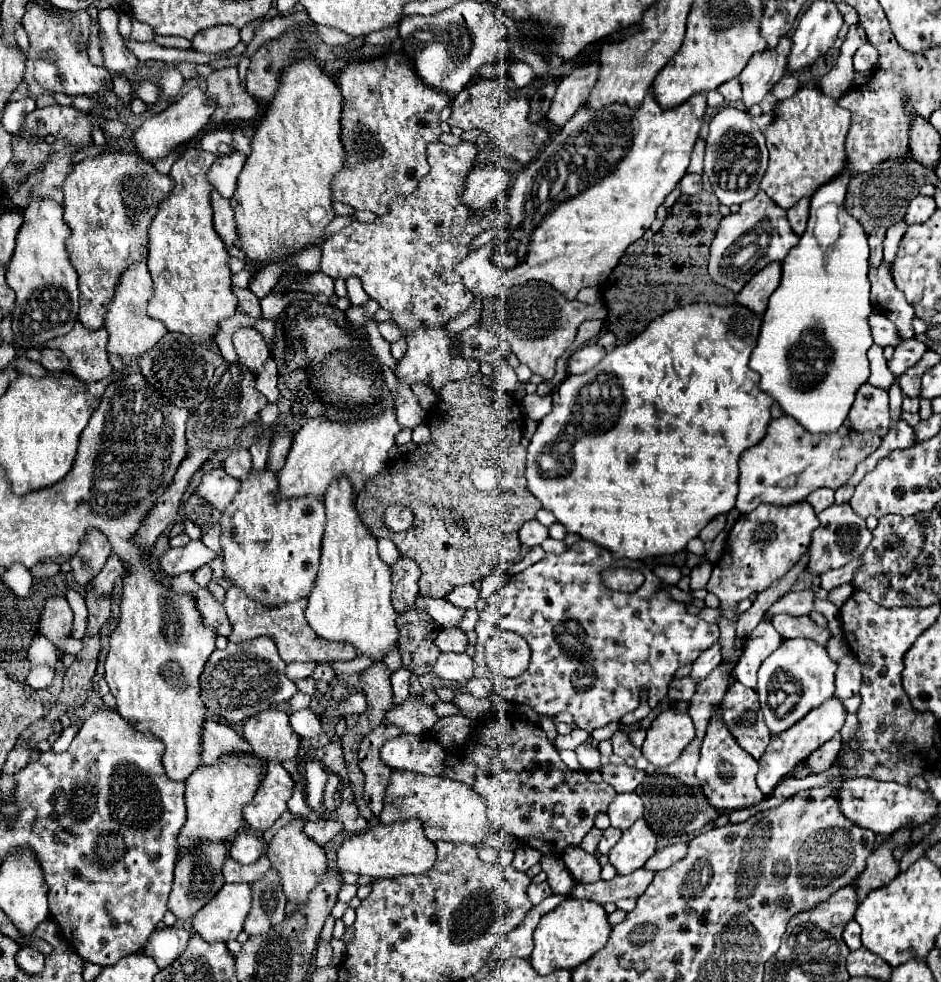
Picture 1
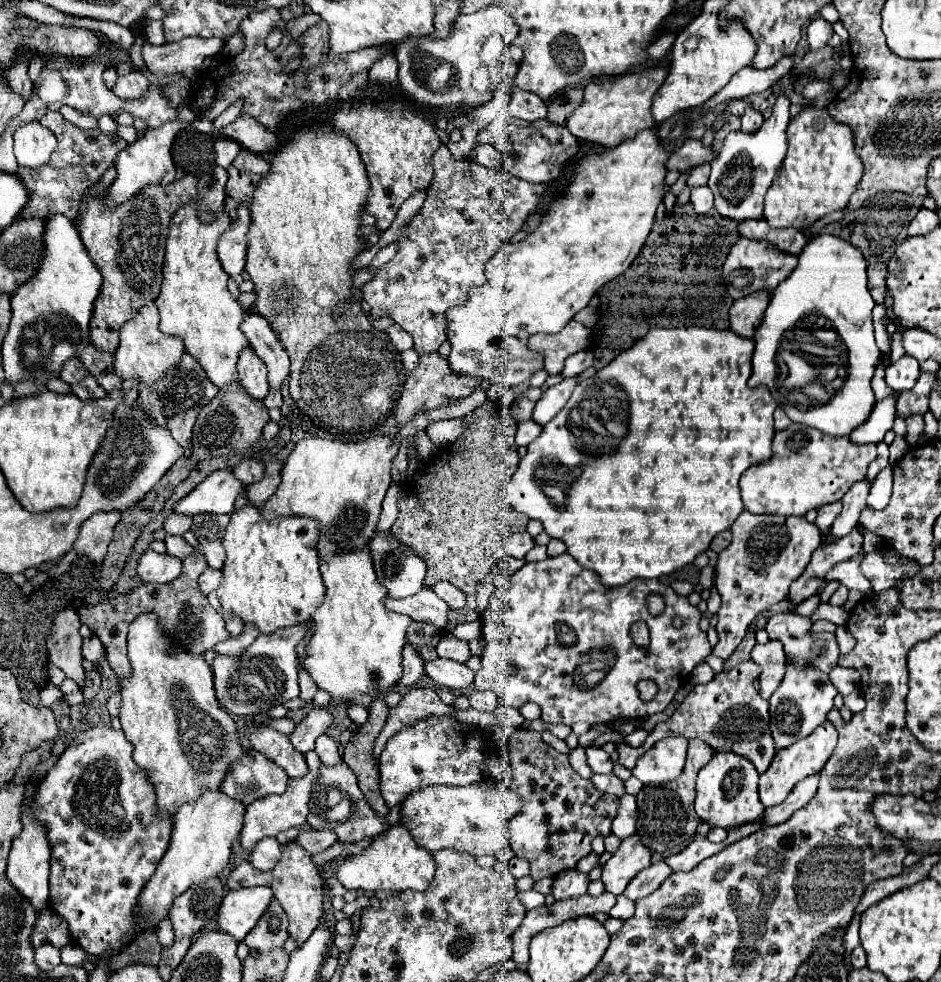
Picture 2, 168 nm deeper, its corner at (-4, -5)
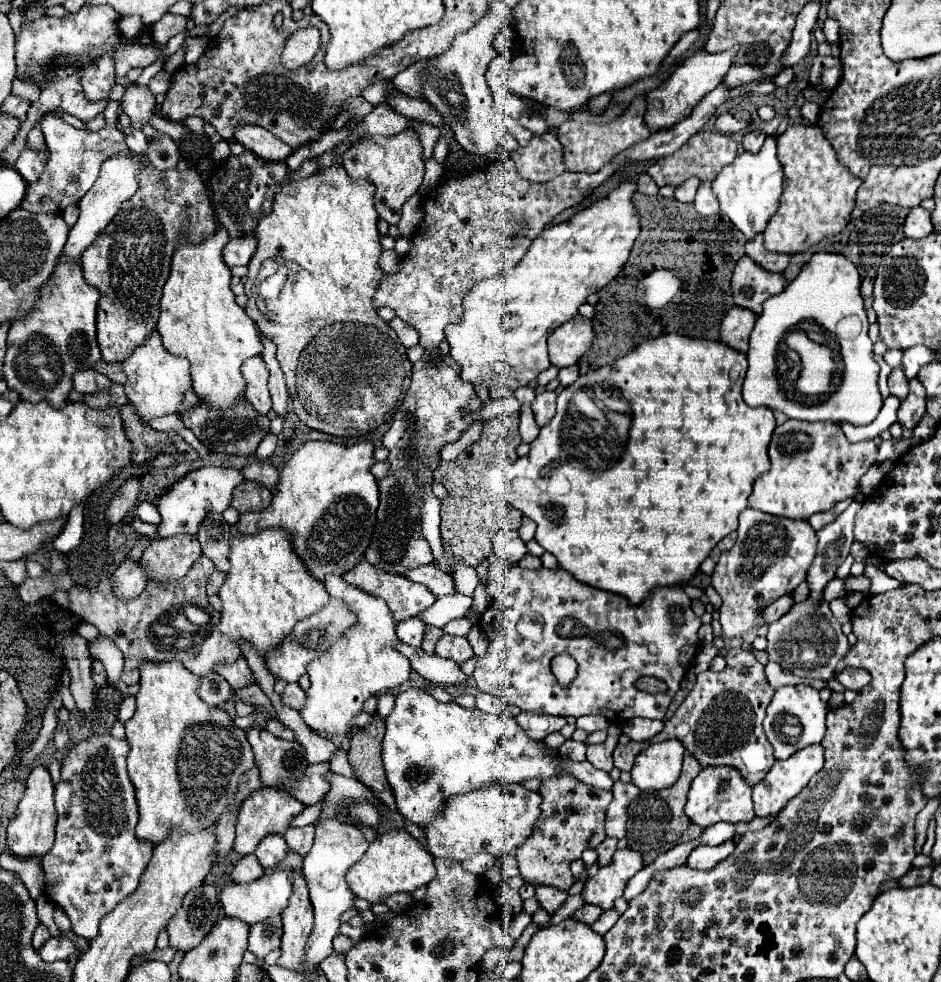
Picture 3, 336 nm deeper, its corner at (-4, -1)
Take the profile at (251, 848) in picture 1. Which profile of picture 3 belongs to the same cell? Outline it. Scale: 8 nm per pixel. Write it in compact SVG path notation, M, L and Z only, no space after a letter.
M268 834L260 840L254 854L258 856L258 860L264 868L274 868L288 854L288 846L280 834Z

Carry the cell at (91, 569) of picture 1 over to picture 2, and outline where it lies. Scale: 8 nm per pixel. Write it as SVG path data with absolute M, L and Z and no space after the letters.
M96 512L96 516L90 516L80 528L74 550L88 556L92 562L102 562L118 520L120 512Z

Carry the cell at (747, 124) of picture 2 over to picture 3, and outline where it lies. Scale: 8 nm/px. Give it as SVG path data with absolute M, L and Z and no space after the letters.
M750 128L750 130L746 130L746 132L744 132L744 136L742 136L742 146L744 146L744 150L758 152L758 148L762 146L762 140L764 140L764 138L766 138L766 134L764 134L764 132Z

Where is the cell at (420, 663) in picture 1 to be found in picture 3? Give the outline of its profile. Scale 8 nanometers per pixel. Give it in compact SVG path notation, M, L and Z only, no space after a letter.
M426 626L422 650L428 652L428 654L434 654L434 646L436 646L436 642L442 638L442 634L444 634L444 632L442 632L440 628L436 628L436 626Z

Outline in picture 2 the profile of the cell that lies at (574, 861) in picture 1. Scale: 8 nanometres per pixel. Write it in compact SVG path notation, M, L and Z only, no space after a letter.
M566 870L554 880L552 896L554 900L568 900L572 896L582 896L588 890L588 876L580 874L576 870Z

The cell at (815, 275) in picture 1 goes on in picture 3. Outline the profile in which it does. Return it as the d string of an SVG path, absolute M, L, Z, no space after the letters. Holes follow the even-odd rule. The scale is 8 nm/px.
M818 250L810 262L806 262L800 274L774 298L766 300L762 314L756 320L756 326L750 336L748 348L748 372L744 380L744 402L748 406L768 406L772 410L784 412L788 418L818 422L830 420L838 424L854 424L866 426L870 424L880 408L882 408L882 394L878 390L878 372L880 366L874 360L874 344L868 336L868 316L864 310L864 298L860 294L860 274L858 268L842 254L832 254L826 250ZM812 320L832 332L840 344L842 360L844 360L844 374L842 382L836 392L828 396L826 402L820 404L800 404L784 396L776 366L776 346L782 336L798 322Z

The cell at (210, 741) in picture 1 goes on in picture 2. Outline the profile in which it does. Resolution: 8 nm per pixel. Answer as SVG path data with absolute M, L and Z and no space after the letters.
M248 750L240 760L232 762L222 782L222 792L248 806L268 794L286 792L288 780L290 778L282 768L274 766L260 752Z

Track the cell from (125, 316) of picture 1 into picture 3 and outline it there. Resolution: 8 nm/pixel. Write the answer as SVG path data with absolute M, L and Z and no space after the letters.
M156 330L150 334L150 338L144 344L134 348L134 352L122 362L122 372L128 378L128 382L124 384L128 402L134 404L136 412L142 416L144 422L148 422L154 416L178 412L182 404L182 396L186 388L192 384L188 360L168 352L162 344L162 336Z

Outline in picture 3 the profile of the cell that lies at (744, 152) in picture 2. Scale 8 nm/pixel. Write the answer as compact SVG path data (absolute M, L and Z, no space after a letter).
M766 136L760 152L752 154L744 150L736 156L732 164L722 168L712 182L712 192L720 202L720 212L730 218L730 222L746 236L752 238L758 232L764 232L768 216L776 210L778 196L782 192L784 170L776 154L776 136Z

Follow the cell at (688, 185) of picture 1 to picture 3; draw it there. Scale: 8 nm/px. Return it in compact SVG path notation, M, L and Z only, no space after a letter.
M702 182L702 184L698 186L694 206L696 206L696 210L698 210L702 216L712 216L712 214L718 212L718 200L716 200L714 194L710 192L710 182Z

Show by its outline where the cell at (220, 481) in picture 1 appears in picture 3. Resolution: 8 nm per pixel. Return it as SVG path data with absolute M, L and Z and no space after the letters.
M200 468L176 482L168 494L156 500L156 506L162 516L162 526L158 526L158 536L168 538L174 534L194 534L198 530L198 512L224 512L230 506L234 488L244 482L244 476L234 468Z

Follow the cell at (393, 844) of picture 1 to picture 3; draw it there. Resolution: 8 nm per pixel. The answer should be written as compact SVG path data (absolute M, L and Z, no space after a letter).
M392 828L370 844L370 848L366 850L366 854L358 864L348 868L346 882L348 882L348 888L358 898L364 898L370 904L376 904L384 896L390 896L394 892L414 892L416 888L426 886L436 876L436 868L432 860L434 858L430 856L430 852L416 838L412 838L402 828Z

